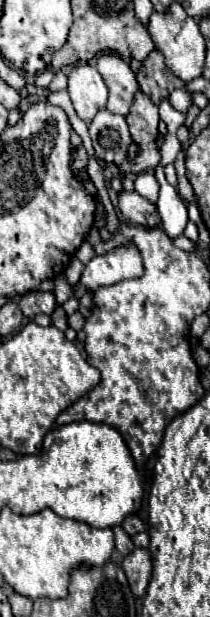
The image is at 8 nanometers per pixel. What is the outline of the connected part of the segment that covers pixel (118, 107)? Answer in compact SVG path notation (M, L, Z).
M104 53L98 59L98 71L104 77L106 87L110 91L106 109L116 115L126 115L134 101L134 93L138 91L138 83L132 69L118 55Z

